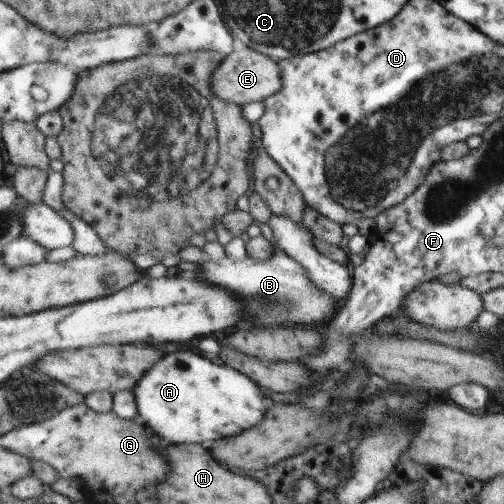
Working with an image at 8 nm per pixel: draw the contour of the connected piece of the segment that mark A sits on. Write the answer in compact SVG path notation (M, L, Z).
M198 352L164 354L142 376L133 392L138 419L169 444L201 444L235 436L256 427L269 408L261 386L252 377Z

